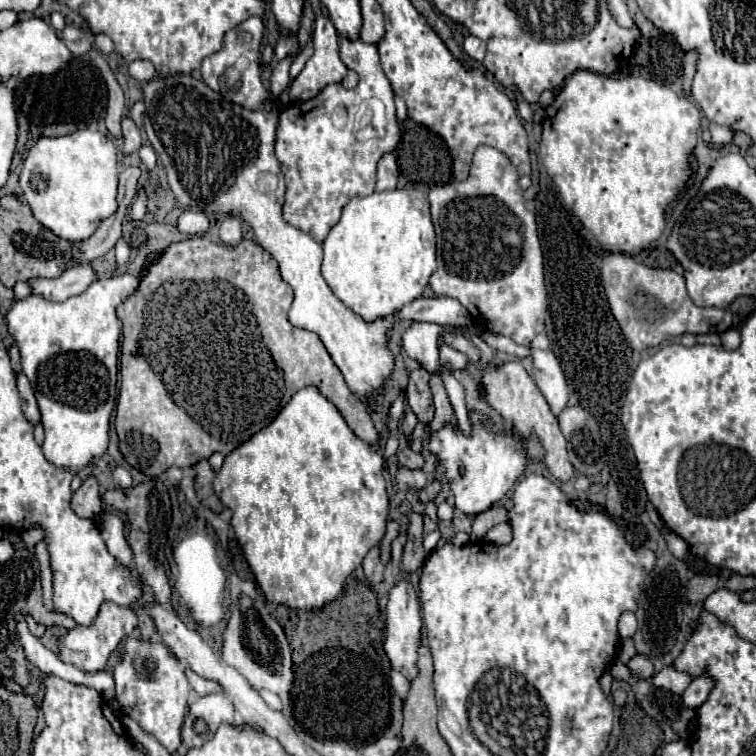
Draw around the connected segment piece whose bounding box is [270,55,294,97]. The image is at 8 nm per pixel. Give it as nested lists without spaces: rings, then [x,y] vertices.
[[[288,55],[288,57],[284,57],[284,59],[274,67],[274,71],[272,71],[270,85],[272,85],[272,93],[274,93],[276,97],[280,95],[280,91],[282,91],[282,89],[286,89],[286,87],[288,87],[288,81],[290,81],[288,71],[290,71],[292,61],[294,61],[294,57],[292,57],[292,55]]]

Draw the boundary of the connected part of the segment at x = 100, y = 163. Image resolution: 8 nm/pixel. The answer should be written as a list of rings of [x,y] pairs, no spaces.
[[[82,129],[64,137],[40,137],[28,151],[20,187],[34,217],[52,233],[72,243],[88,239],[116,209],[118,159],[112,139],[100,131]]]

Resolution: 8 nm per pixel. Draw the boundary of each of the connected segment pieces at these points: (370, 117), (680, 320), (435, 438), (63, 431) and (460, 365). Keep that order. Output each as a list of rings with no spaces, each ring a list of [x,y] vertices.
[[[340,37],[340,55],[344,65],[360,75],[356,89],[346,89],[341,83],[327,85],[310,101],[286,107],[278,117],[274,143],[286,179],[282,217],[318,243],[326,239],[350,197],[374,193],[378,161],[400,143],[394,93],[380,67],[376,45]]]
[[[606,253],[600,267],[602,285],[610,311],[632,349],[656,347],[670,337],[684,333],[724,333],[732,327],[732,313],[724,309],[698,309],[684,285],[684,277],[672,269],[652,269],[626,253]]]
[[[472,413],[472,437],[464,437],[460,431],[454,431],[450,425],[444,429],[430,433],[428,449],[438,455],[442,467],[446,469],[446,479],[456,497],[456,509],[466,515],[480,515],[488,511],[496,501],[500,501],[510,487],[514,487],[516,479],[524,475],[526,459],[542,459],[542,445],[534,437],[522,439],[512,435],[492,433],[480,425],[482,415]]]
[[[118,273],[94,281],[84,293],[62,303],[30,295],[14,303],[6,313],[8,333],[20,349],[22,371],[36,393],[42,413],[42,453],[56,467],[76,473],[108,449],[122,327],[116,305],[130,297],[138,289],[138,283],[138,277]]]
[[[440,343],[440,363],[448,371],[464,371],[468,367],[468,357],[456,349],[452,349],[448,343]]]

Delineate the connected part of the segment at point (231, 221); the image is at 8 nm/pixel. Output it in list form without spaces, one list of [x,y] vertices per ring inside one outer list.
[[[226,217],[220,225],[220,239],[228,247],[236,247],[242,241],[242,225],[238,217]]]

